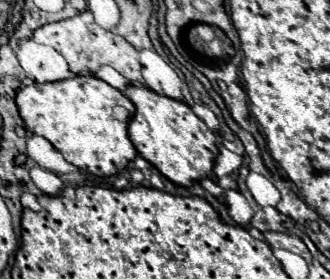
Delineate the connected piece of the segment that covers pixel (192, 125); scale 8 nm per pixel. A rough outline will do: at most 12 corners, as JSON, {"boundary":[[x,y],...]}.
{"boundary":[[144,85],[128,135],[176,185],[212,173],[216,133],[186,103]]}

